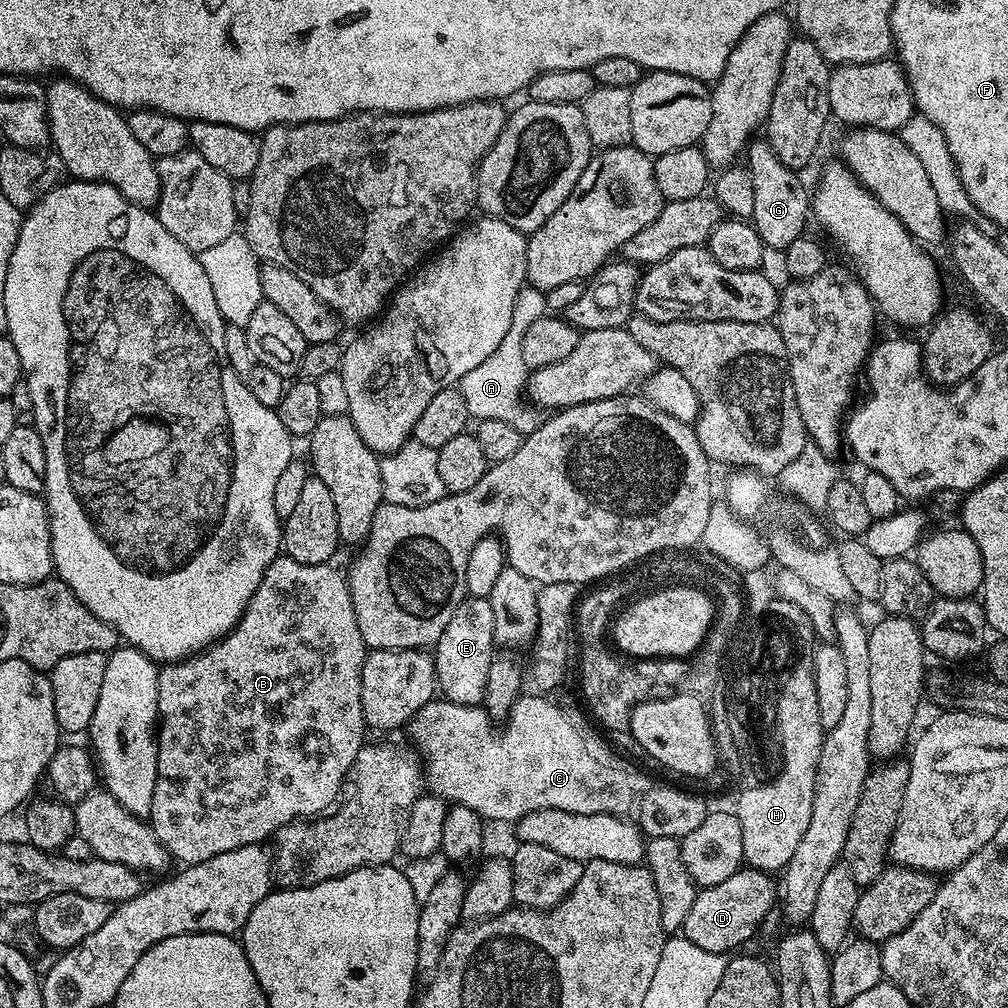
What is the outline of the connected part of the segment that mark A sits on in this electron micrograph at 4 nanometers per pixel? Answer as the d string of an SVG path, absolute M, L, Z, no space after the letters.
M526 284L514 300L510 327L501 345L482 364L473 368L459 382L460 393L466 400L469 417L481 420L510 422L522 435L528 435L542 423L541 413L523 401L530 370L525 364L522 341L530 326L547 313L547 295L540 289Z

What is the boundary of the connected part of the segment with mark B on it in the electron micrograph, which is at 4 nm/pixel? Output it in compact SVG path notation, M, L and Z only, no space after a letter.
M287 554L276 557L266 570L258 590L250 598L242 618L232 631L208 645L203 652L188 656L185 660L168 662L158 674L158 774L152 799L150 823L158 842L173 861L181 860L187 866L206 862L214 854L226 854L226 850L238 850L238 846L250 846L275 837L279 828L295 820L315 818L327 813L337 803L336 795L345 787L350 766L358 758L358 750L366 742L366 725L362 710L362 666L370 649L364 645L358 631L358 618L354 618L354 602L350 602L350 590L343 571L327 564L303 564L294 562Z

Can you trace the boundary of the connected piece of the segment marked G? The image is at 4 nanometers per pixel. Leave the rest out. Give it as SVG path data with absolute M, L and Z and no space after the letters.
M756 138L746 149L746 167L750 174L750 182L754 182L754 214L751 223L758 230L765 249L783 250L794 242L794 238L805 235L804 223L810 220L810 192L804 189L793 169L782 166L770 150L767 139Z

